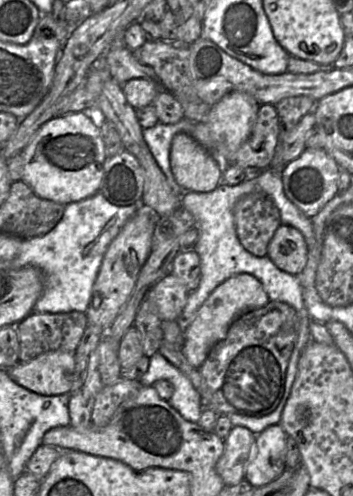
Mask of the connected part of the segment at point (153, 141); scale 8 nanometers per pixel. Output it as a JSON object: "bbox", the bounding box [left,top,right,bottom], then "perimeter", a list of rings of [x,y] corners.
{"bbox":[143,119,192,197],"perimeter":[[[186,119],[176,124],[163,124],[159,122],[154,127],[143,130],[144,140],[158,166],[166,176],[169,186],[176,194],[181,195],[181,197],[188,191],[183,190],[176,183],[171,171],[171,144],[176,134],[181,132],[190,134],[190,130],[192,130],[192,121]]]}

